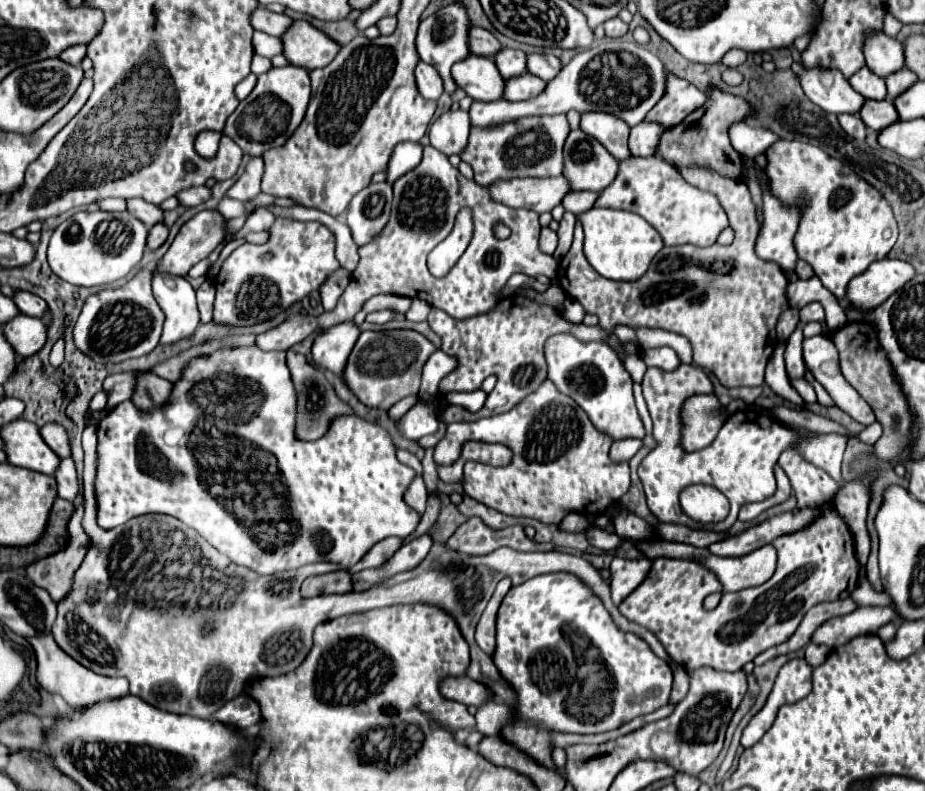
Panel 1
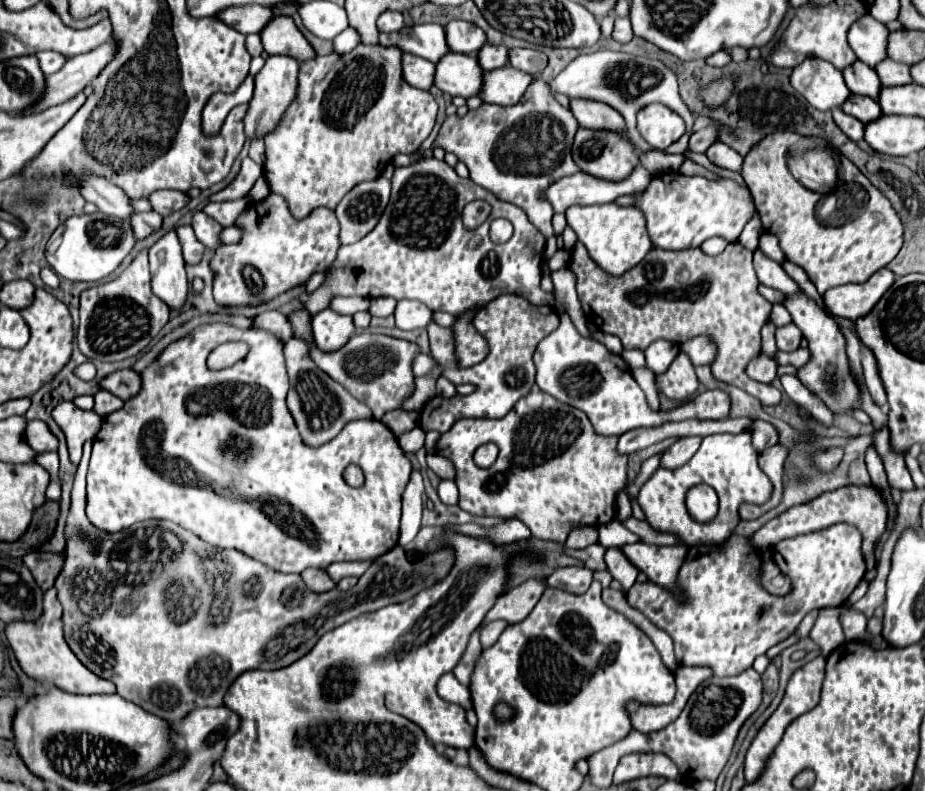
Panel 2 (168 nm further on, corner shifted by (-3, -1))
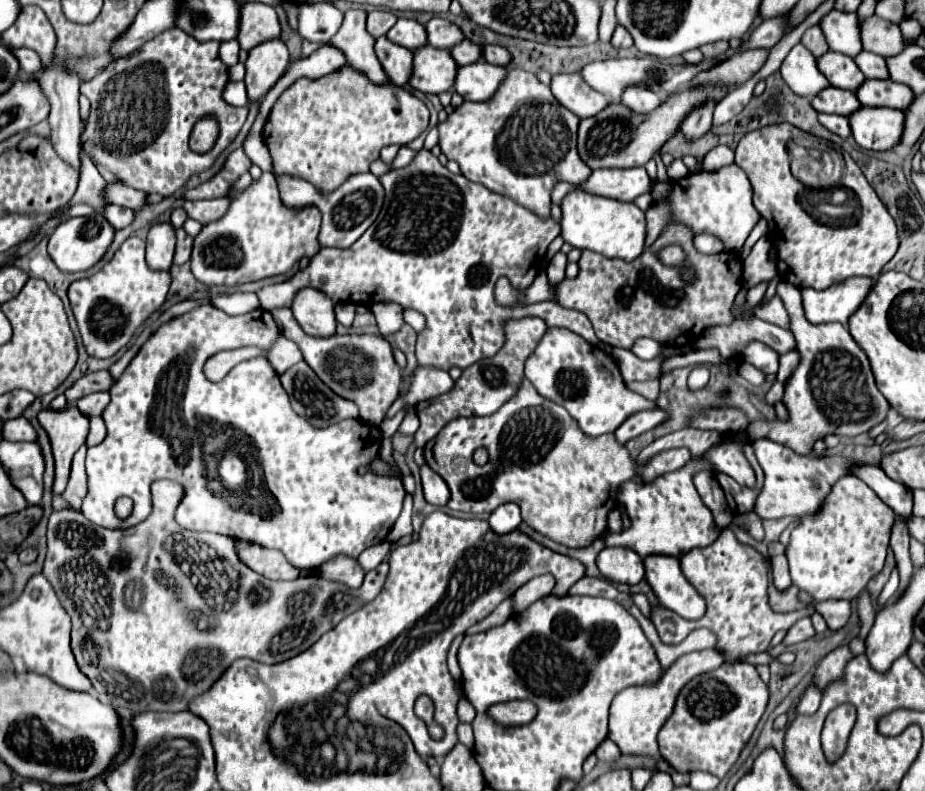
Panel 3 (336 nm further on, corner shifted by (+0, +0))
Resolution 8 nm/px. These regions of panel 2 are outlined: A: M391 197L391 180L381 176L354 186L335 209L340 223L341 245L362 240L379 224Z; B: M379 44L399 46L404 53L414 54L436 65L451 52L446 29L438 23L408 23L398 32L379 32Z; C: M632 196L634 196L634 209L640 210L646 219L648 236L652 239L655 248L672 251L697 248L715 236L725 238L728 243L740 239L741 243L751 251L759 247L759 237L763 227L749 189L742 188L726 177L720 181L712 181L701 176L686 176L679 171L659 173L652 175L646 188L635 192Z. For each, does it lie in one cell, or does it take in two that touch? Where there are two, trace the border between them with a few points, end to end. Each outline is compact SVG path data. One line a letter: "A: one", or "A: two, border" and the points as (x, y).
A: one
B: one
C: two, border (754, 208), (741, 229), (739, 238)

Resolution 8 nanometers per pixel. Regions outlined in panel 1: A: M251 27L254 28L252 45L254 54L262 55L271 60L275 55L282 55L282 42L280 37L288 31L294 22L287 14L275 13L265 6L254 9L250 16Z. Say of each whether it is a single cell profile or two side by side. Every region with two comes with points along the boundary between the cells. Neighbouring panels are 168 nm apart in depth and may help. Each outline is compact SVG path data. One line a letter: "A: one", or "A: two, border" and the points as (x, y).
A: two, border (254, 30), (256, 29), (279, 37)

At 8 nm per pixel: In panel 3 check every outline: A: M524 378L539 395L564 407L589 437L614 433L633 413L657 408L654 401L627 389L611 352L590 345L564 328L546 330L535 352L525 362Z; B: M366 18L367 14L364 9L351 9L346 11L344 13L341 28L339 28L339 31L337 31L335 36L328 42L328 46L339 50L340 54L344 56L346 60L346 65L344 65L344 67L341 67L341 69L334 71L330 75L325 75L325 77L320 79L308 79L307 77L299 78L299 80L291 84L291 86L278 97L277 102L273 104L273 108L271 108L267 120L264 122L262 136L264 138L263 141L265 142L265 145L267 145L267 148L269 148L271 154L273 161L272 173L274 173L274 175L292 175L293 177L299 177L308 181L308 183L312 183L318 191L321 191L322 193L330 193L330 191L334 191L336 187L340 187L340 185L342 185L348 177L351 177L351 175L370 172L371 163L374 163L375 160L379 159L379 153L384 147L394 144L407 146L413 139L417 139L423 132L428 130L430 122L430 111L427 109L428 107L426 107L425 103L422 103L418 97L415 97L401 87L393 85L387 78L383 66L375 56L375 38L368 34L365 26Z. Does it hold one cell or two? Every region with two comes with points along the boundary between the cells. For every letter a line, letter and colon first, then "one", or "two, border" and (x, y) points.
A: one
B: two, border (346, 65), (361, 73), (371, 82), (380, 85), (384, 82), (389, 82)

